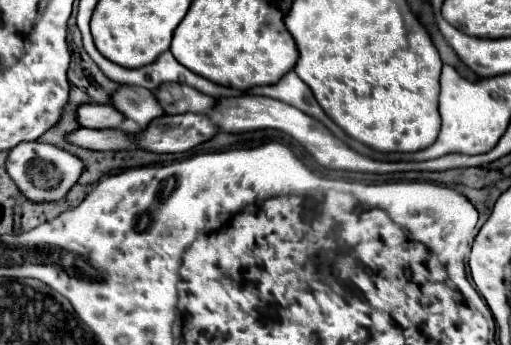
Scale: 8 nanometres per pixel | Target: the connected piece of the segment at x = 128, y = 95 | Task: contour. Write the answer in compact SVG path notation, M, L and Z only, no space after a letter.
M120 86L112 100L114 100L114 108L118 108L124 116L130 118L124 120L118 128L128 133L140 132L141 128L148 128L148 124L154 118L166 116L166 112L164 112L164 108L160 108L156 96L146 88Z

